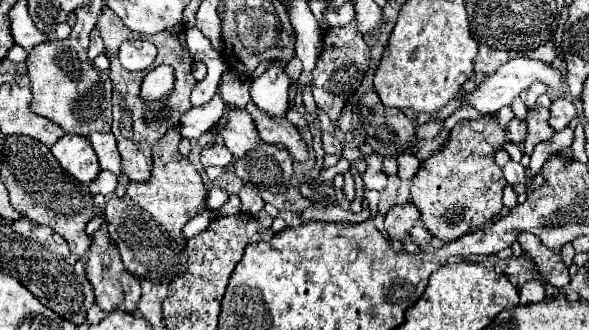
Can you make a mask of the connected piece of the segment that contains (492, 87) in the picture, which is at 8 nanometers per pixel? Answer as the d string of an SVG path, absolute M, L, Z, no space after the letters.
M517 57L517 59L511 59L507 61L505 65L501 65L491 77L485 77L481 85L475 87L475 91L471 95L467 95L467 103L471 107L475 107L477 111L481 111L483 115L493 115L495 111L499 111L501 107L505 105L513 105L513 101L519 97L521 91L525 91L527 87L531 87L531 83L543 83L547 85L549 91L563 91L565 89L565 77L559 69L551 67L549 63L543 63L543 61L535 61L535 59L527 59L527 57Z

